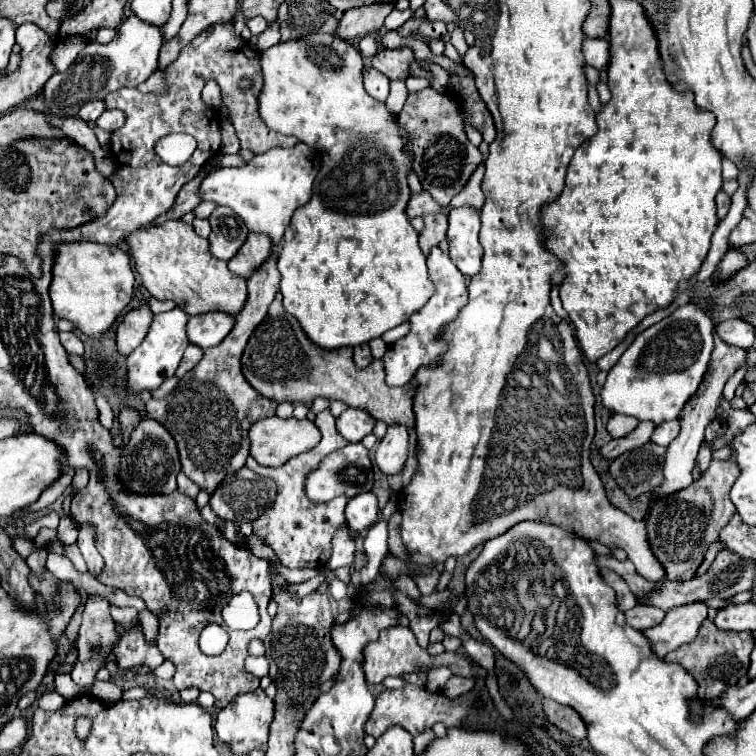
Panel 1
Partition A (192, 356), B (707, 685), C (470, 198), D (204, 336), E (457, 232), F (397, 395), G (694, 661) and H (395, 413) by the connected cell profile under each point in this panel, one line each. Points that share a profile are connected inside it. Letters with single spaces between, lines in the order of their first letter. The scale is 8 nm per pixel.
A
B G
C
D
E
F H

